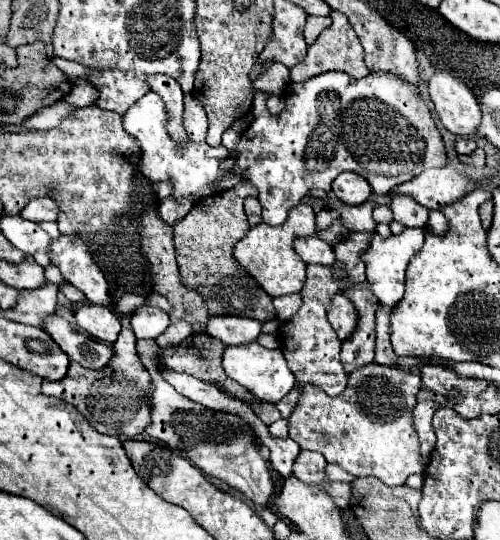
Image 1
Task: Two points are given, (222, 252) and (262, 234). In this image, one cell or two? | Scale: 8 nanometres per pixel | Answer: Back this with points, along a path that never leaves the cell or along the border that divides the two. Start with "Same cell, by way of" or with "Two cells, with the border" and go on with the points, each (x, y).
Two cells, with the border (251, 227), (246, 232), (246, 235), (236, 242), (232, 256), (252, 276), (253, 281), (256, 281), (260, 288), (273, 299)

